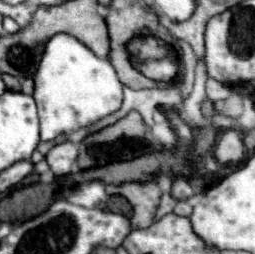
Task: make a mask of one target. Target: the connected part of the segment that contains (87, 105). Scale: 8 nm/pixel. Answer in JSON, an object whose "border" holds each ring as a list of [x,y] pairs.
{"border":[[[57,33],[45,45],[39,69],[35,73],[35,103],[41,121],[41,141],[51,141],[61,133],[73,133],[81,127],[117,111],[123,101],[123,83],[109,59],[97,57],[87,45],[67,33]]]}

